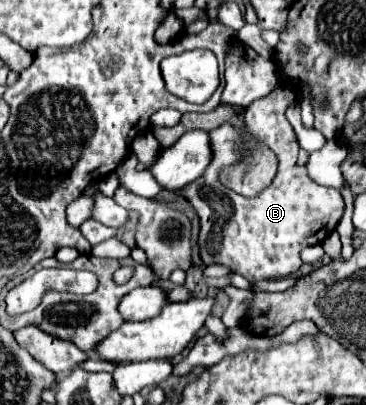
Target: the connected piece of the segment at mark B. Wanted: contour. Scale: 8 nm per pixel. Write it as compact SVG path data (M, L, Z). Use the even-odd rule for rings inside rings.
M289 86L275 88L267 98L253 102L245 110L247 130L265 142L274 152L278 161L277 176L259 196L245 198L229 188L225 188L217 174L239 158L241 140L231 124L223 124L210 132L213 158L201 178L177 190L199 216L199 250L205 266L223 264L231 272L245 276L249 282L257 280L277 280L299 272L303 266L299 252L319 242L319 234L333 232L339 224L345 200L339 190L317 184L309 178L307 166L297 166L300 150L296 134L285 116L287 107L295 100L295 92Z

